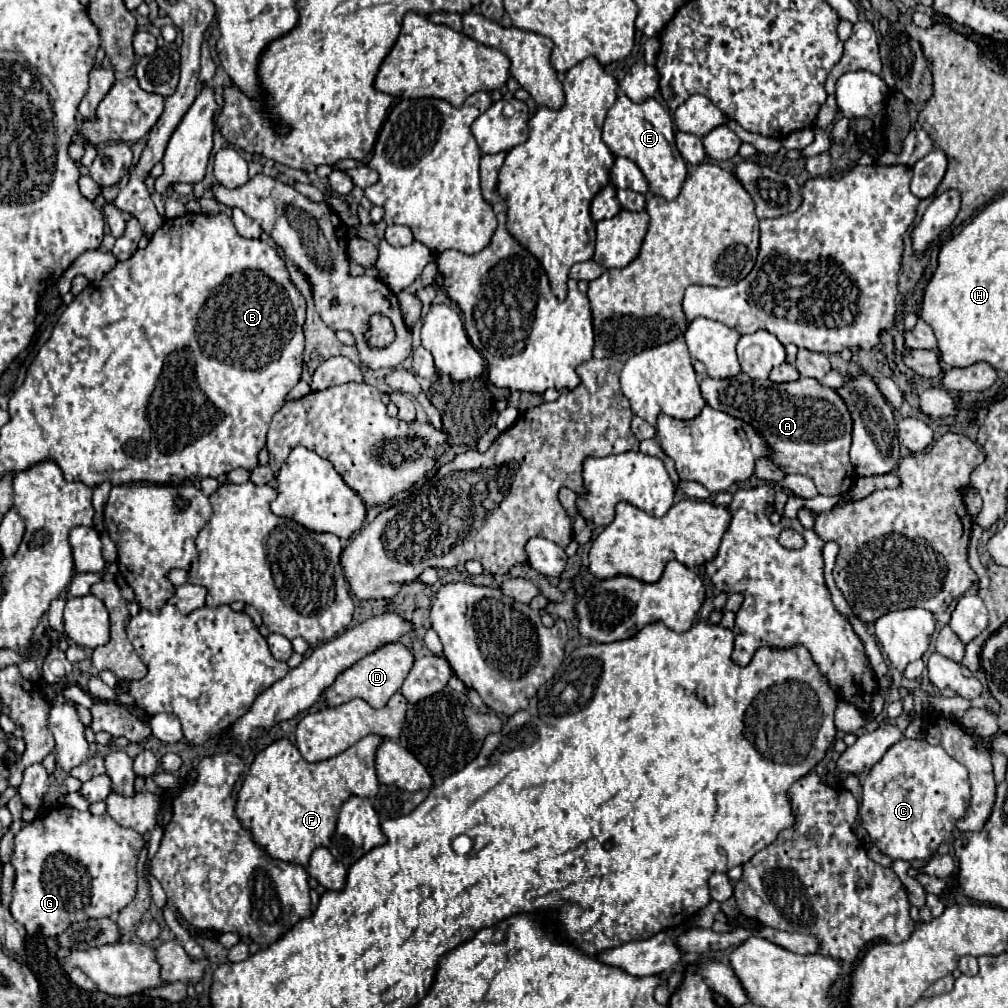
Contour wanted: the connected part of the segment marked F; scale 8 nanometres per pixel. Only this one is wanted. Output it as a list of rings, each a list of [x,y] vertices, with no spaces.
[[[368,735],[336,757],[308,763],[308,761],[304,761],[304,757],[300,755],[300,751],[296,749],[296,745],[290,739],[282,737],[282,739],[274,741],[272,745],[262,749],[256,755],[256,759],[252,761],[250,773],[246,775],[244,785],[238,793],[236,817],[246,827],[252,829],[254,841],[258,845],[262,845],[266,849],[266,853],[270,853],[272,857],[282,859],[282,861],[308,865],[308,859],[316,847],[328,847],[330,845],[330,837],[332,837],[334,827],[336,827],[340,805],[350,795],[374,797],[374,793],[376,793],[374,787],[378,787],[378,781],[374,785],[374,769],[376,769],[374,759],[376,759],[376,749],[380,743],[382,743],[380,735]]]

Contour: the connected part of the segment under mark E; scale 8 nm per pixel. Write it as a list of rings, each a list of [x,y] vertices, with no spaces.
[[[620,95],[614,107],[606,115],[606,121],[602,127],[602,141],[610,147],[614,155],[628,157],[640,167],[654,195],[660,195],[666,201],[672,201],[678,197],[688,169],[686,169],[686,161],[682,159],[674,143],[672,117],[656,99],[634,103],[626,95]]]

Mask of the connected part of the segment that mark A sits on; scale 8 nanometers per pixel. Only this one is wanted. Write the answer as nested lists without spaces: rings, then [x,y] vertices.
[[[740,373],[736,377],[728,379],[704,379],[700,383],[702,397],[706,403],[714,409],[726,411],[750,425],[754,425],[772,445],[774,457],[770,457],[784,473],[804,473],[810,475],[816,483],[816,489],[820,495],[840,495],[846,493],[854,483],[854,467],[848,459],[850,439],[852,439],[852,417],[848,413],[848,407],[844,405],[844,399],[838,395],[836,389],[820,385],[812,377],[800,377],[792,383],[772,383],[772,381],[760,381],[750,379],[746,373]]]

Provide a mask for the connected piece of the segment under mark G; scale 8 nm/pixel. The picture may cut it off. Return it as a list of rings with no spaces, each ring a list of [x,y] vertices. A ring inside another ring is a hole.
[[[58,807],[46,817],[22,827],[14,837],[12,865],[16,869],[14,895],[10,903],[12,917],[26,927],[28,933],[58,937],[68,925],[84,919],[110,917],[120,913],[136,895],[136,861],[144,847],[144,839],[134,829],[120,827],[108,813],[92,815],[72,807]]]

